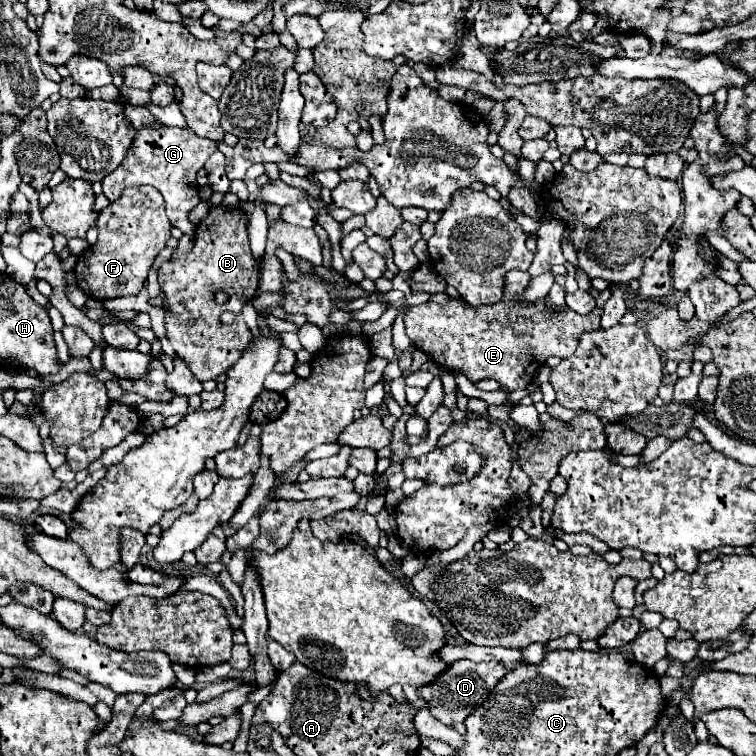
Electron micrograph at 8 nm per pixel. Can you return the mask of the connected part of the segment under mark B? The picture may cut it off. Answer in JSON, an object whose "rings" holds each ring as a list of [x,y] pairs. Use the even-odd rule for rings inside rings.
{"rings":[[[211,201],[207,205],[209,213],[197,225],[191,253],[183,259],[165,261],[157,271],[159,285],[169,299],[169,311],[165,315],[167,337],[175,353],[199,381],[217,379],[221,373],[227,373],[251,342],[252,333],[241,317],[241,309],[249,301],[247,293],[253,293],[253,287],[257,287],[261,271],[261,259],[253,257],[249,249],[249,219],[245,211],[211,205]],[[219,289],[229,293],[227,311],[235,313],[229,325],[219,325],[219,305],[213,301]]]}

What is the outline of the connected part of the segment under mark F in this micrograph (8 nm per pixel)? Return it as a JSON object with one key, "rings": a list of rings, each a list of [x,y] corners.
{"rings":[[[129,187],[123,191],[119,201],[111,203],[99,213],[97,219],[99,239],[95,245],[85,249],[73,269],[75,283],[97,301],[137,295],[153,267],[159,251],[171,237],[171,223],[165,215],[165,201],[157,189],[151,187]]]}

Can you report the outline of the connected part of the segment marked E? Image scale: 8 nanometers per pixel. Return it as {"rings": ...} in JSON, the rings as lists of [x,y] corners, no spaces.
{"rings":[[[509,271],[509,273],[505,273],[503,297],[495,305],[471,307],[471,305],[463,303],[457,297],[449,297],[449,301],[443,303],[443,305],[433,303],[433,301],[427,301],[423,305],[415,305],[405,315],[407,337],[413,341],[413,345],[417,349],[427,353],[435,361],[435,365],[439,365],[441,369],[445,369],[449,373],[455,373],[455,375],[461,373],[473,383],[479,381],[479,379],[495,379],[505,393],[511,393],[515,389],[523,389],[529,383],[533,383],[533,379],[537,377],[539,367],[543,367],[545,361],[551,355],[553,357],[561,357],[561,359],[563,357],[571,357],[571,353],[575,353],[579,333],[599,329],[601,327],[599,321],[601,321],[601,313],[603,313],[601,307],[595,307],[587,315],[579,315],[579,313],[575,313],[569,307],[553,307],[555,313],[549,315],[547,309],[551,305],[547,303],[547,299],[537,301],[537,303],[517,301],[517,295],[527,289],[529,281],[531,281],[531,275],[527,271]]]}

